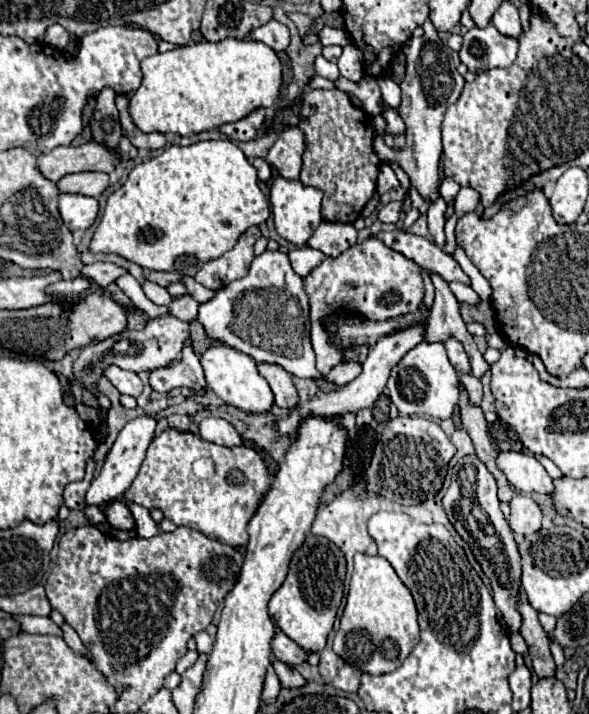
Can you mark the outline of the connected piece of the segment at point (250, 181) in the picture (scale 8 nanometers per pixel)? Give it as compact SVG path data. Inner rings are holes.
M229 139L201 141L189 147L171 145L159 157L139 163L125 185L109 195L103 217L89 243L91 253L115 253L149 271L181 271L195 275L197 267L229 251L239 235L269 217L269 203L257 187L257 171Z

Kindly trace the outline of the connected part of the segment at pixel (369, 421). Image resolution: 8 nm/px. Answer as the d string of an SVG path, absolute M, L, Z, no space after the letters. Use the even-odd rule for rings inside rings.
M361 409L359 413L356 413L356 425L358 427L368 426L375 429L378 426L378 422L374 419L371 410Z

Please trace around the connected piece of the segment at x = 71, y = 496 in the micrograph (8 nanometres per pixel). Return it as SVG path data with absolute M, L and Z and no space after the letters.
M93 459L93 463L87 467L87 471L85 471L85 477L81 479L81 481L75 481L75 483L69 483L67 487L65 487L65 493L63 493L63 497L65 497L65 505L69 507L69 509L83 509L85 507L85 491L89 489L89 485L91 485L91 481L93 481L93 471L95 471L95 459Z

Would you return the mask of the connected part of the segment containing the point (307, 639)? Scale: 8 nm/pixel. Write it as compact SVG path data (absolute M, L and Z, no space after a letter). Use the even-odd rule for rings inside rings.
M309 533L305 543L291 557L285 583L275 591L275 595L269 601L271 619L287 637L291 637L305 651L321 651L325 647L329 631L333 629L335 615L341 605L343 581L345 557L341 549L329 539Z

